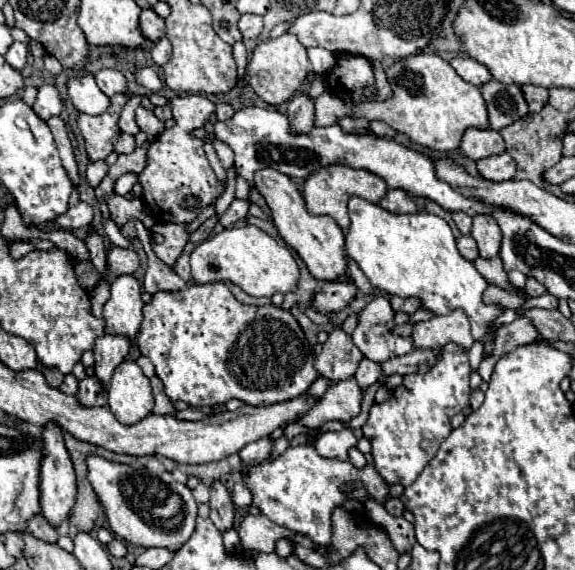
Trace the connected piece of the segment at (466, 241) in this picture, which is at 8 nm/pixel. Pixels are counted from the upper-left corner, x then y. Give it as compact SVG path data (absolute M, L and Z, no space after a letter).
M470 235L460 237L460 239L456 241L456 245L458 245L460 255L462 255L466 261L474 263L474 261L480 257L480 253L478 253L478 245L476 245L476 241L474 241Z

